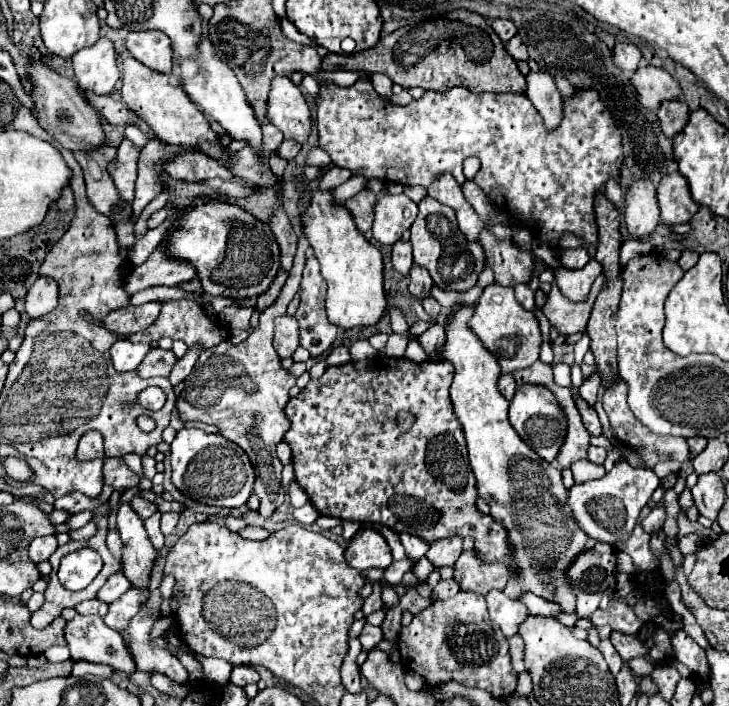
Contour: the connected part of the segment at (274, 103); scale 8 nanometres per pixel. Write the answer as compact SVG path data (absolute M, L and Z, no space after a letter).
M275 76L275 80L271 80L265 116L285 138L305 142L311 132L311 110L301 90L287 76Z

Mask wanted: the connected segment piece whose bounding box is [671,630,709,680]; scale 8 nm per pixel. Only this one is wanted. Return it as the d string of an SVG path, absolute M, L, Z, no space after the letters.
M677 630L671 636L671 646L673 646L673 654L679 662L683 662L691 672L695 672L697 678L707 680L709 662L705 658L705 650L691 636L687 636L683 630Z

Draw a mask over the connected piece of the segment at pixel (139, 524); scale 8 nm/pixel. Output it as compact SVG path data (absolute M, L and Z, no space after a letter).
M129 502L121 504L117 510L117 530L123 540L123 574L133 586L149 586L149 574L157 552L147 538L143 520Z

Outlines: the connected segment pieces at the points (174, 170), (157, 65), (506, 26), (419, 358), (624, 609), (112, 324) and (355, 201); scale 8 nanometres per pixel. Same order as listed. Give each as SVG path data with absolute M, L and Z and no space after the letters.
M201 152L181 154L171 164L167 164L167 172L171 178L181 182L199 182L205 178L221 178L229 182L233 178L231 172L219 160L211 160Z
M157 30L151 32L129 32L125 46L135 60L147 68L163 74L171 74L173 68L173 50L171 40Z
M497 18L497 20L493 20L491 26L493 26L493 30L497 32L497 36L499 36L503 42L511 40L511 38L515 36L515 32L517 32L515 24L513 24L509 18Z
M416 340L409 341L404 357L415 363L421 363L427 360L425 351Z
M621 600L611 602L607 610L595 610L591 622L597 626L609 624L613 630L623 634L637 634L637 630L641 628L641 620L633 614L631 606Z
M155 300L155 302L147 302L143 306L125 306L125 308L119 308L115 312L111 312L107 318L105 318L105 326L119 334L119 338L125 338L129 334L135 334L135 332L141 332L143 328L147 328L151 322L155 322L155 318L159 316L159 310L161 310L163 302L161 300Z
M363 188L361 192L357 192L355 196L351 196L345 204L357 224L357 228L361 232L367 232L373 224L373 206L375 206L375 200L377 200L377 194L369 188Z

